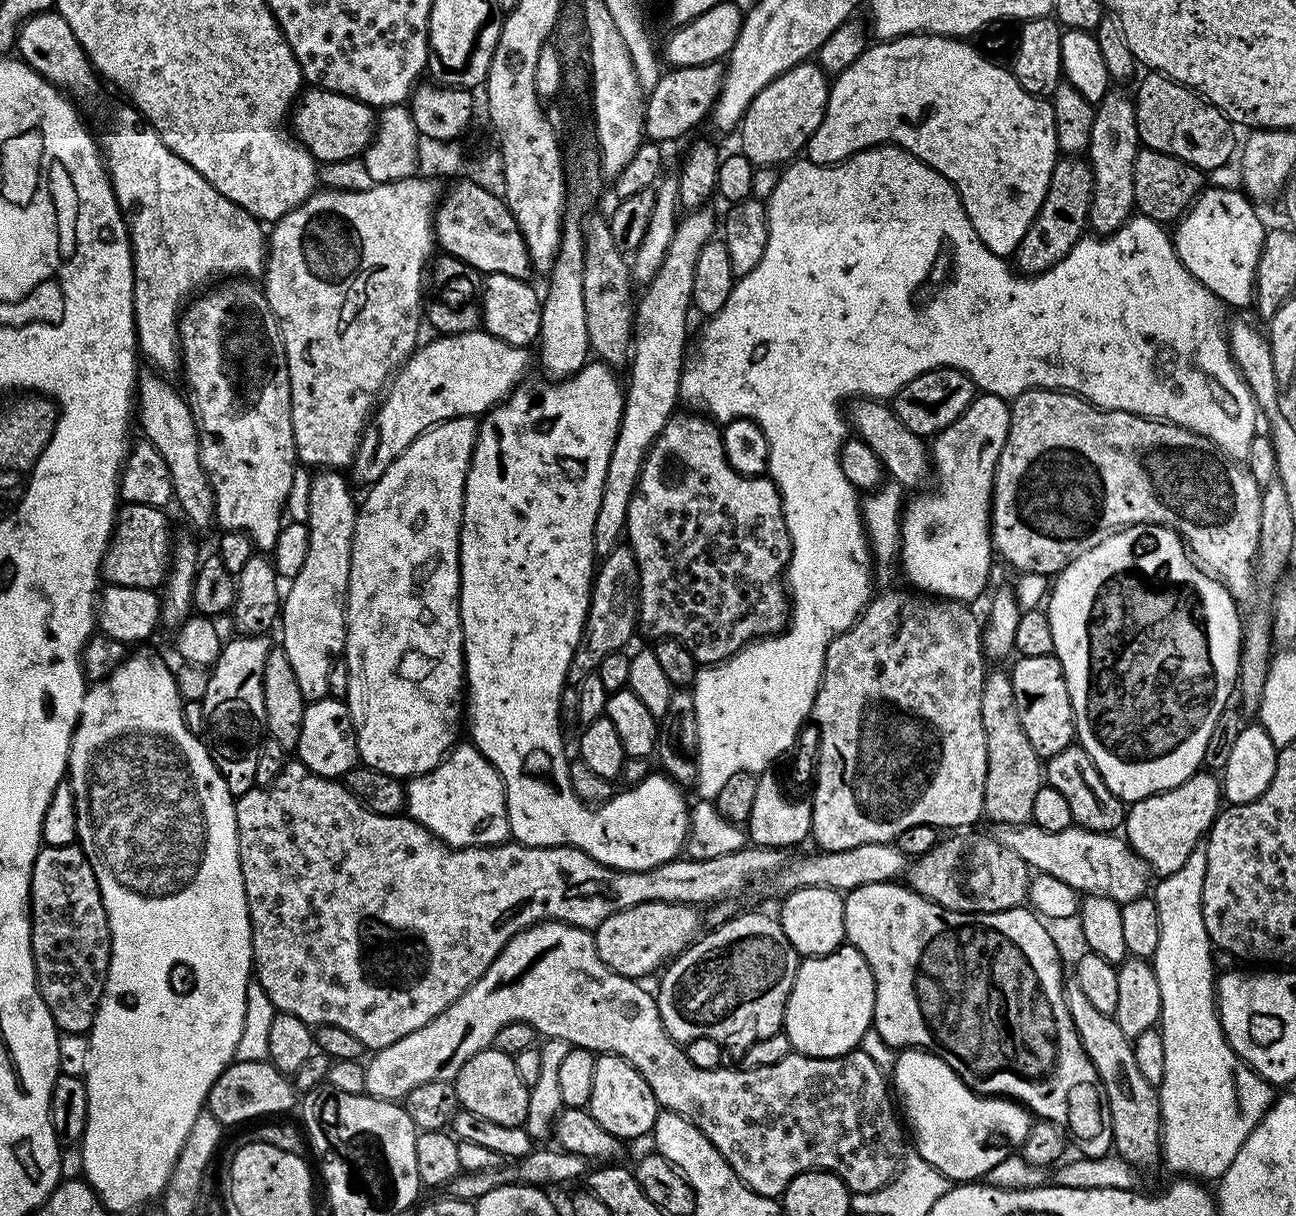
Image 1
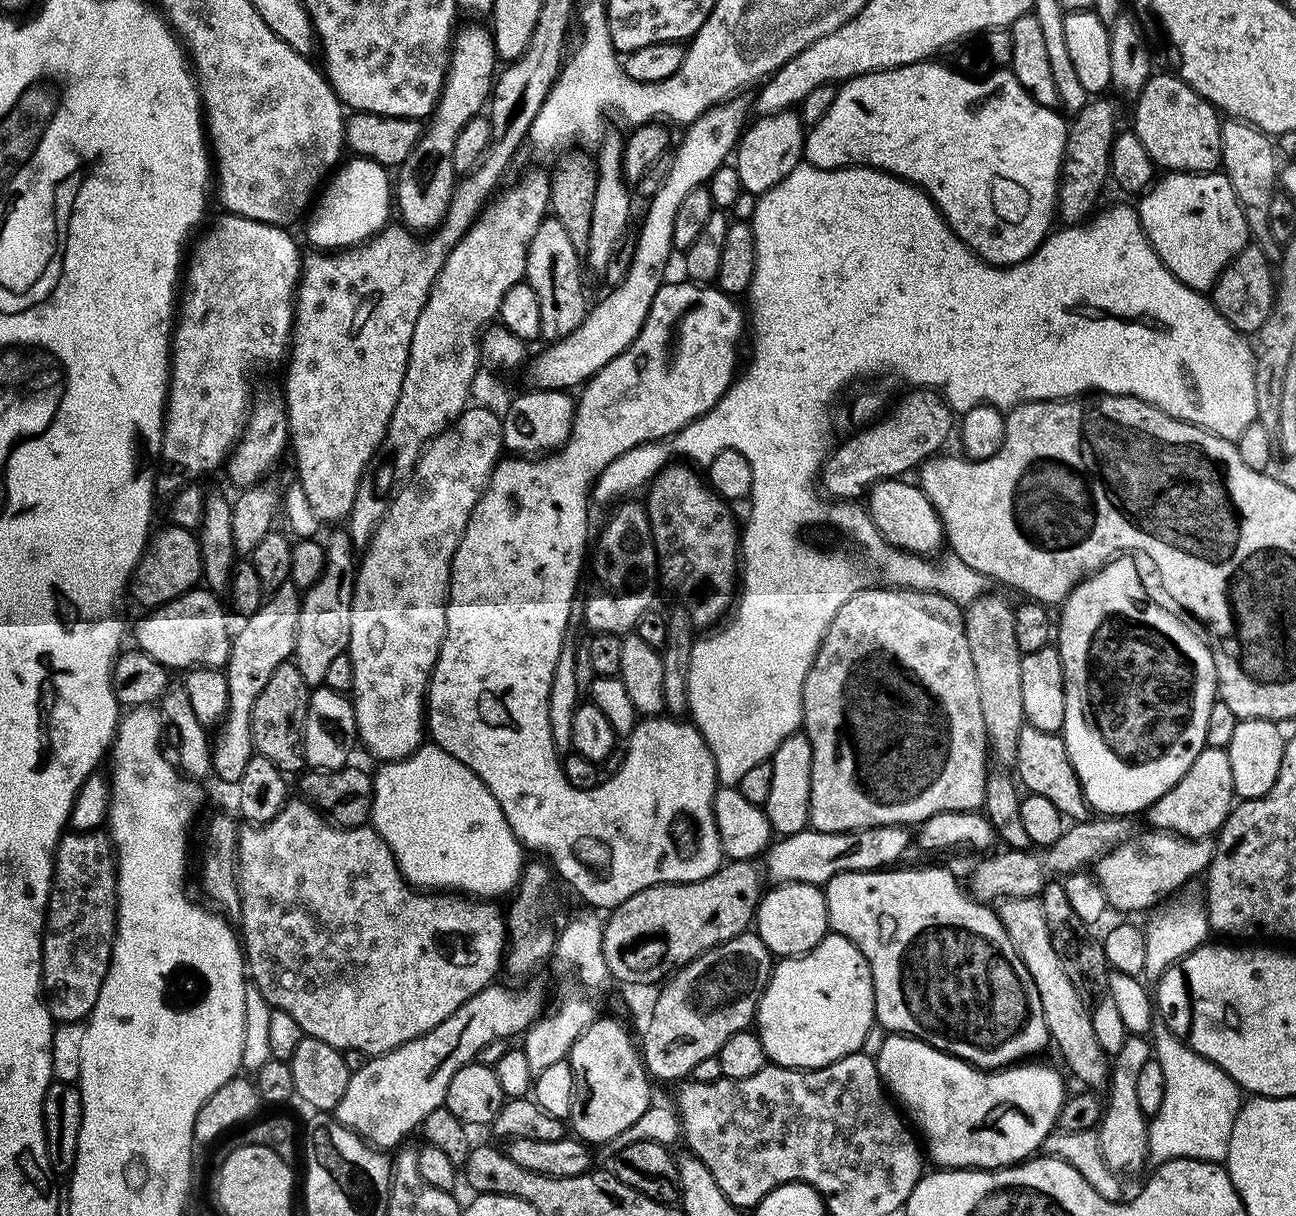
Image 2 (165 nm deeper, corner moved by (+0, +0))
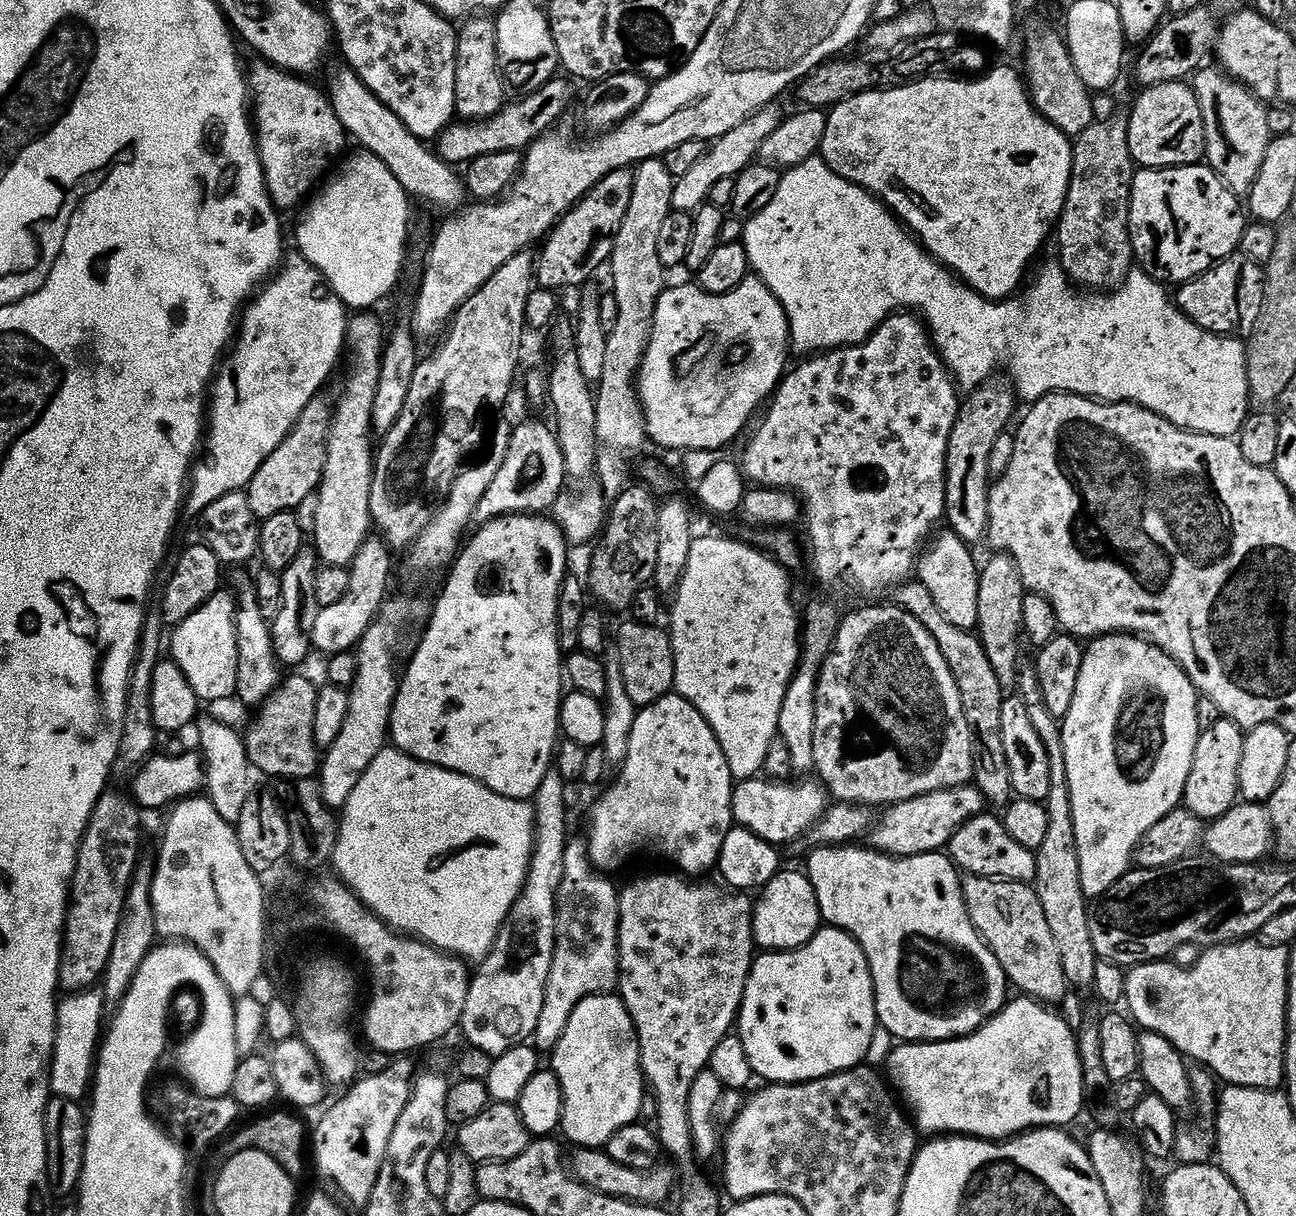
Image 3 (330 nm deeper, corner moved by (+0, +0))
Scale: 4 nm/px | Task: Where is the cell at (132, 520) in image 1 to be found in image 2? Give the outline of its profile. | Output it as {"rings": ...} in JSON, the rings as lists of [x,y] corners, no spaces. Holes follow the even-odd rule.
{"rings":[[[167,526],[149,539],[143,556],[136,564],[130,581],[130,596],[144,607],[144,610],[161,608],[182,594],[192,591],[201,583],[202,554],[197,533],[190,528]]]}

